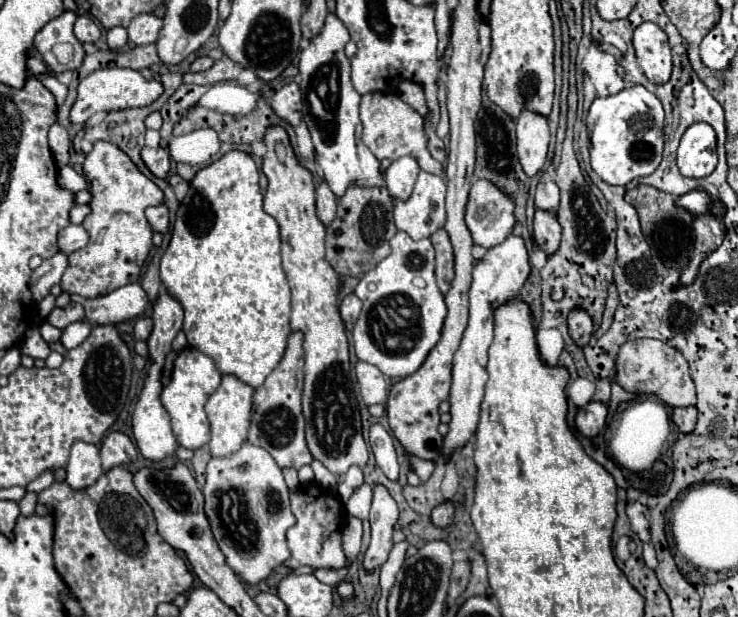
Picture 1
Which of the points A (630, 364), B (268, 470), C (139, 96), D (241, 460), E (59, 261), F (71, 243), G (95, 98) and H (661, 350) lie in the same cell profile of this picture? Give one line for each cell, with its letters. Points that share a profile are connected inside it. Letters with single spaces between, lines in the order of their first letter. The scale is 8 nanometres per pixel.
A H
B D
C G
E
F

